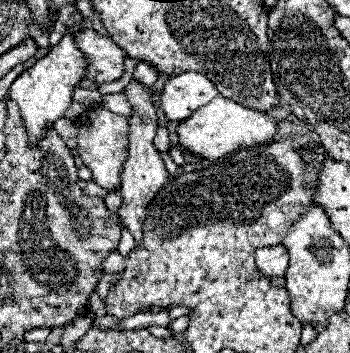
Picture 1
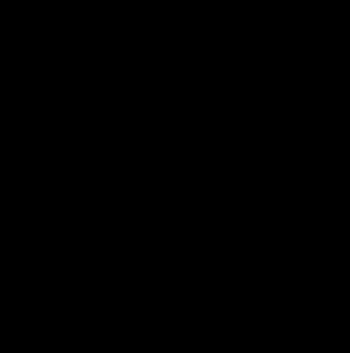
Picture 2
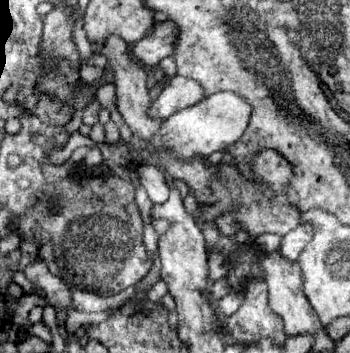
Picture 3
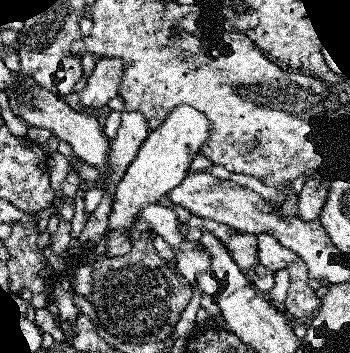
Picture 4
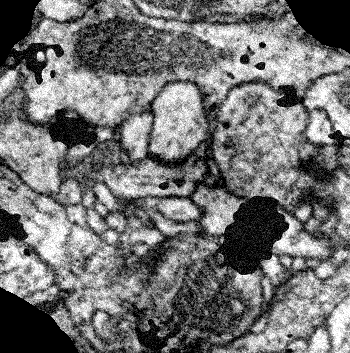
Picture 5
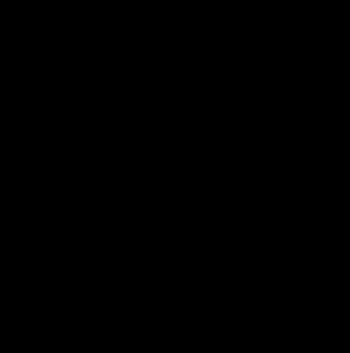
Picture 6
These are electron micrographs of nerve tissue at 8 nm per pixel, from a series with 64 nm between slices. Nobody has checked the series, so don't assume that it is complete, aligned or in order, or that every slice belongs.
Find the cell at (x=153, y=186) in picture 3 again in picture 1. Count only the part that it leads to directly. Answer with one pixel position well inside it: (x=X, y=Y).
(x=101, y=141)

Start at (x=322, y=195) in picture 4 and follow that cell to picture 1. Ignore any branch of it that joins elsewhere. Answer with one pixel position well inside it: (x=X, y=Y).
(x=273, y=261)

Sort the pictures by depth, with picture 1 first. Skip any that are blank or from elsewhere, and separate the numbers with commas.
1, 5, 3, 4

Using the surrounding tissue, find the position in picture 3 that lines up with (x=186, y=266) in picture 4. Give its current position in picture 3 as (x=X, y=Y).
(x=161, y=242)

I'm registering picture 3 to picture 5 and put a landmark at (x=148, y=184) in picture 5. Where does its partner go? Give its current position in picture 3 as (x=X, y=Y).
(x=149, y=131)

